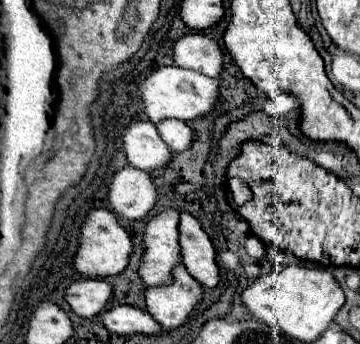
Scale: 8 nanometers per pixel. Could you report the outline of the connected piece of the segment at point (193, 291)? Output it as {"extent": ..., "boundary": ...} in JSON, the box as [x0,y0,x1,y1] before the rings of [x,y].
{"extent":[145,266,203,328],"boundary":[[[183,266],[171,270],[171,284],[159,284],[145,290],[147,312],[165,328],[181,326],[193,306],[201,300],[203,286],[193,280]]]}

